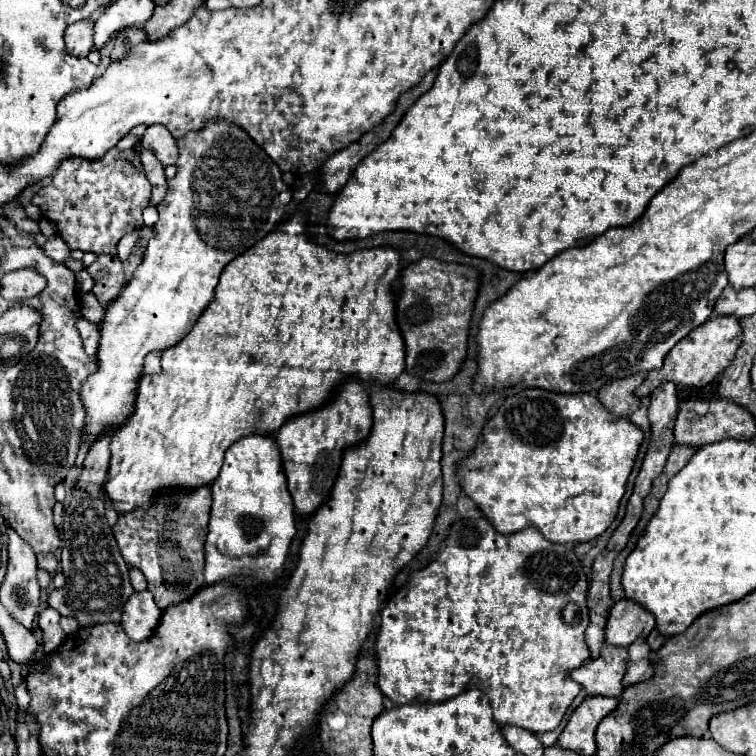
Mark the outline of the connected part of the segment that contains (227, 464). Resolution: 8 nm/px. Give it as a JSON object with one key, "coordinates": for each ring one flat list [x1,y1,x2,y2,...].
{"coordinates":[[252,434,234,442,226,450,224,466,212,484,212,510,206,540,206,584,232,582,235,586,254,588,256,584,275,584,282,576,288,546,296,534,294,504,288,494,282,456,272,434]]}

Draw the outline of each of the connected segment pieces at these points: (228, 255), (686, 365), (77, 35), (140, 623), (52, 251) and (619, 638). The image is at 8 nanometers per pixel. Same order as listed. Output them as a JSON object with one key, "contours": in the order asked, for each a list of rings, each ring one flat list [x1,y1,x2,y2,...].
{"contours":[[[222,120,208,122,206,128,180,138,178,148,178,172,168,180,168,194,158,204,160,220,154,224,154,236,148,242,144,260,132,280,106,308,98,348,98,372,82,384,82,402,86,408,84,434,90,440,96,440,104,430,118,428,132,414,144,356,152,350,174,346,192,330,202,310,214,298,214,288,224,266,272,232,272,228,284,218,286,206,292,200,292,190,282,180,280,168,238,126,230,126]],[[728,316,710,318,708,322,704,322,704,326,698,326,696,330,692,330,692,334,688,334,688,338,682,338,672,348,672,354,668,354,668,358,664,360,664,366,660,370,648,372,642,386,636,388,636,396,646,398,652,394,652,390,656,386,660,386,662,382,668,382,668,380,672,380,672,382,676,382,676,386,684,386,684,388,708,386,722,370,726,370,730,366,740,342,742,342,742,328,736,318,728,318]],[[80,20,76,24,70,24,64,32,64,42,66,42,66,50,72,56,88,56,88,52,94,48,92,42,92,20]],[[148,590,134,592,122,610,120,624,130,640,140,642,140,640,146,640,152,636,152,630,156,628,160,614,162,612,156,606,156,602]],[[52,236,44,244,44,252,48,252,48,256,52,260,58,260,58,262,66,262,70,258,70,254,72,254,72,250,68,248,68,244,60,236]],[[620,600,612,606,606,622,606,644,626,648,638,638,648,638,654,624,656,620,648,610,630,600]]]}

